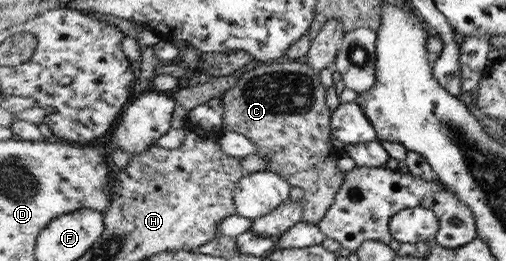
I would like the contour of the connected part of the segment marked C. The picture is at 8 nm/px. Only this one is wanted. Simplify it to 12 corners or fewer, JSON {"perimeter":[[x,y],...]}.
{"perimeter":[[304,60],[251,65],[220,98],[317,224],[345,172]]}

